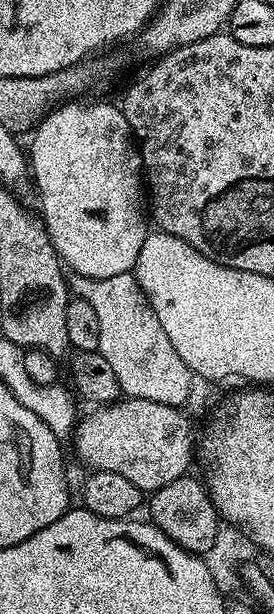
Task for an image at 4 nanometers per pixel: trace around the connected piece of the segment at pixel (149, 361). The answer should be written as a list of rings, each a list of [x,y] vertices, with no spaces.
[[[134,272],[113,275],[109,279],[83,279],[78,282],[78,296],[97,311],[97,331],[99,332],[98,351],[106,362],[113,367],[113,375],[117,375],[119,391],[123,397],[149,399],[153,403],[165,403],[176,407],[186,406],[191,397],[191,381],[193,374],[187,364],[177,355],[173,343],[169,343],[169,335],[165,335],[165,327],[161,327],[161,319],[153,311],[145,291],[140,287]]]

